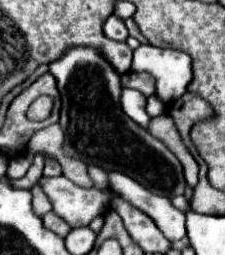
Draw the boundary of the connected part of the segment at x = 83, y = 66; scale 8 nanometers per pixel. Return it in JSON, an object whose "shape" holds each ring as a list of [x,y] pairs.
{"shape":[[[69,47],[57,61],[49,63],[49,71],[57,81],[57,89],[61,93],[61,129],[65,133],[65,143],[63,151],[71,157],[77,157],[79,161],[87,165],[97,165],[105,171],[121,171],[135,181],[139,181],[145,189],[149,189],[155,195],[173,199],[177,195],[185,193],[185,179],[183,179],[183,167],[179,159],[147,129],[141,125],[133,123],[125,113],[121,111],[119,105],[119,95],[121,95],[121,77],[115,71],[115,67],[103,57],[103,53],[95,47]]]}

